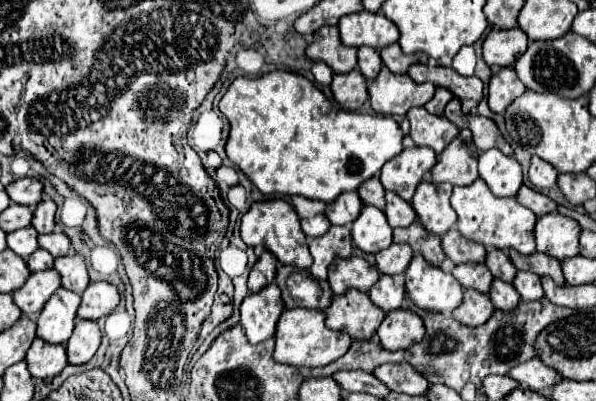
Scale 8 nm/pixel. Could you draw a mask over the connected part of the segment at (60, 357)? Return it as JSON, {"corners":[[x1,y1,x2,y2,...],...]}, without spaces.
{"corners":[[33,339,31,347,25,353,25,363,27,369,33,377,45,379,45,377,55,377,63,371,67,365,67,353,63,345,47,345,45,341]]}

